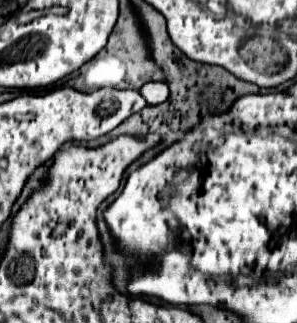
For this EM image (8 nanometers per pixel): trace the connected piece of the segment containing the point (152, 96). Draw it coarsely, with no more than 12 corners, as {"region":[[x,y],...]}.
{"region":[[147,82],[139,88],[149,106],[169,96],[165,82]]}

